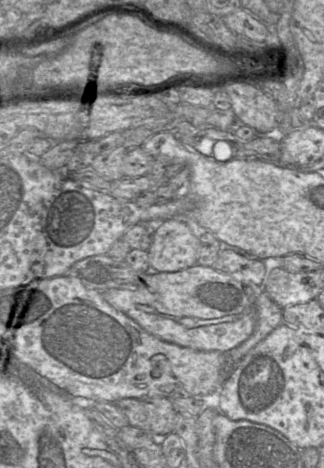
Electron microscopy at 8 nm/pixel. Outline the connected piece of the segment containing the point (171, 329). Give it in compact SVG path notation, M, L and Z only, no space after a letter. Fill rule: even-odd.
M200 264L177 272L149 271L144 283L140 283L135 290L110 289L102 294L110 305L135 320L147 332L167 342L195 350L227 353L246 341L257 324L257 299L252 286L232 275Z

